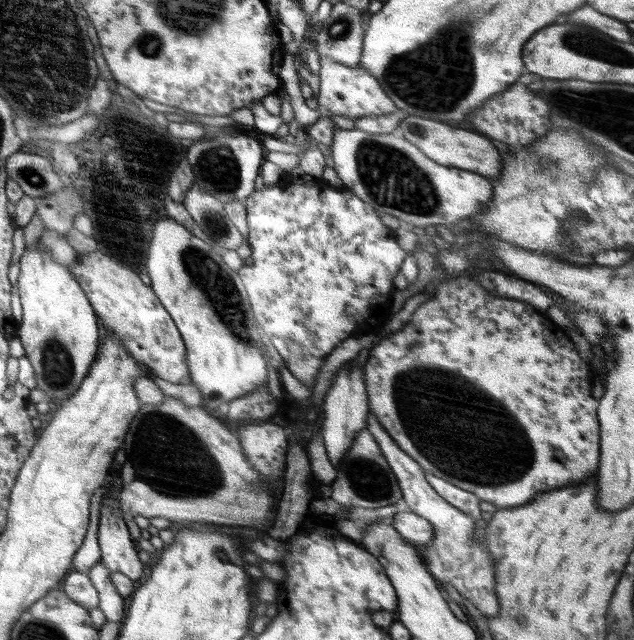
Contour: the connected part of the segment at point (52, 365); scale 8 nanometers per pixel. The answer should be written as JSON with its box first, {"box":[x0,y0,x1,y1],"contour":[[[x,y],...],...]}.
{"box":[16,239,100,408],"contour":[[[38,239],[35,247],[26,247],[22,257],[20,258],[19,266],[20,266],[20,276],[18,277],[18,289],[19,295],[21,299],[22,305],[22,321],[18,324],[18,328],[16,329],[17,335],[23,344],[24,351],[26,352],[25,357],[30,360],[30,363],[33,365],[34,375],[36,378],[36,389],[40,389],[40,391],[44,391],[46,395],[48,395],[48,402],[50,405],[55,408],[56,406],[62,404],[69,397],[72,397],[73,393],[76,393],[76,390],[80,387],[82,381],[87,376],[88,370],[91,368],[93,361],[96,358],[96,351],[98,351],[98,344],[100,333],[98,333],[98,319],[94,308],[88,298],[84,295],[84,292],[80,289],[80,284],[76,282],[76,279],[72,277],[70,271],[67,270],[66,266],[62,266],[56,262],[52,261],[51,251],[48,248],[43,247],[40,244],[41,239]]]}

